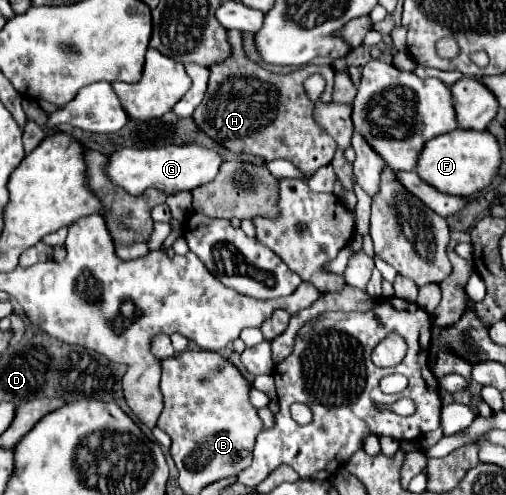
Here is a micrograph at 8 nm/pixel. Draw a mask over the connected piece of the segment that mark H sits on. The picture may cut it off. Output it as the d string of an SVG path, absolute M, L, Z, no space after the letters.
M228 31L228 43L230 57L210 65L206 97L192 115L196 127L232 153L256 155L264 161L288 159L306 177L322 165L328 165L336 153L336 145L334 139L330 139L328 133L322 131L314 121L314 101L306 97L304 81L310 75L320 73L326 79L326 89L320 95L320 101L328 103L332 101L334 69L330 65L306 65L292 73L276 75L246 59L240 31Z

